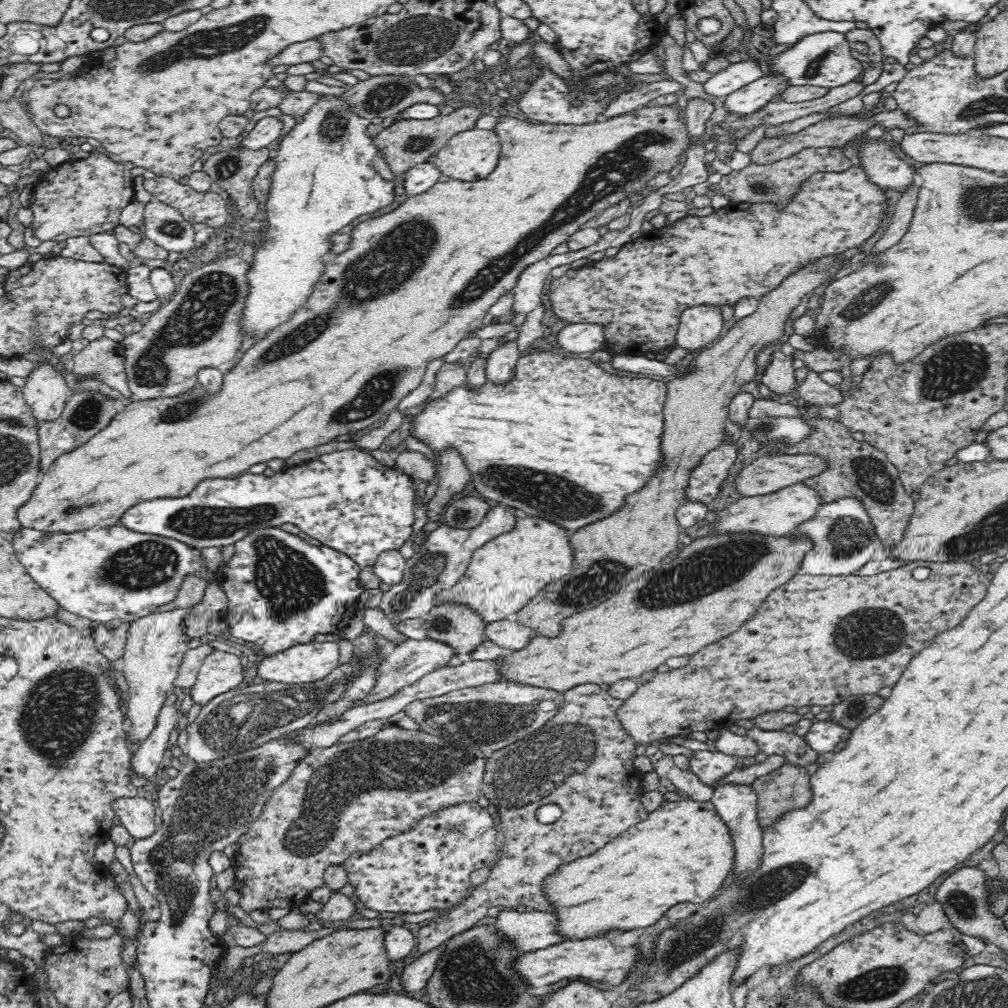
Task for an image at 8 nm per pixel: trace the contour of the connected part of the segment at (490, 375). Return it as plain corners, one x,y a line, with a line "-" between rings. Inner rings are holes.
505,336
499,338
496,349
488,354
486,377
494,384
504,384
514,377
516,362
521,356
516,340

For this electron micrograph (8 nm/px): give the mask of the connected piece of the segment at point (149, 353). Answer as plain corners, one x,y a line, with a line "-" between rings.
236,255
224,256
210,263
200,260
196,268
184,275
180,288
174,292
174,296
161,305
148,320
138,325
134,333
124,337
120,344
123,349
129,389
132,393
131,401
170,398
186,394
198,386
198,372
204,368
218,370
224,362
236,360
243,343
238,320
244,310
244,300
248,294
248,279
246,279
248,268
249,264

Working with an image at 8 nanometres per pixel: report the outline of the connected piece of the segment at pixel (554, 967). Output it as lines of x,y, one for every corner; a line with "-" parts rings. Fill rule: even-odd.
592,938
592,940
562,940
558,944
552,944
548,948
532,950
522,953
514,962
516,972
522,976
522,980
528,986
548,986
562,978
574,980
574,978
592,978
604,984
620,984
626,974
638,964
638,950
632,946
613,946
606,938

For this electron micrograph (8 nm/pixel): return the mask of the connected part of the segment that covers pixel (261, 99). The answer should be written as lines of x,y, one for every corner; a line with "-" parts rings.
264,85
251,95
250,106
254,112
279,108
282,114
292,117
304,116
320,99
322,93
312,91
295,92
283,89
282,86
268,87

